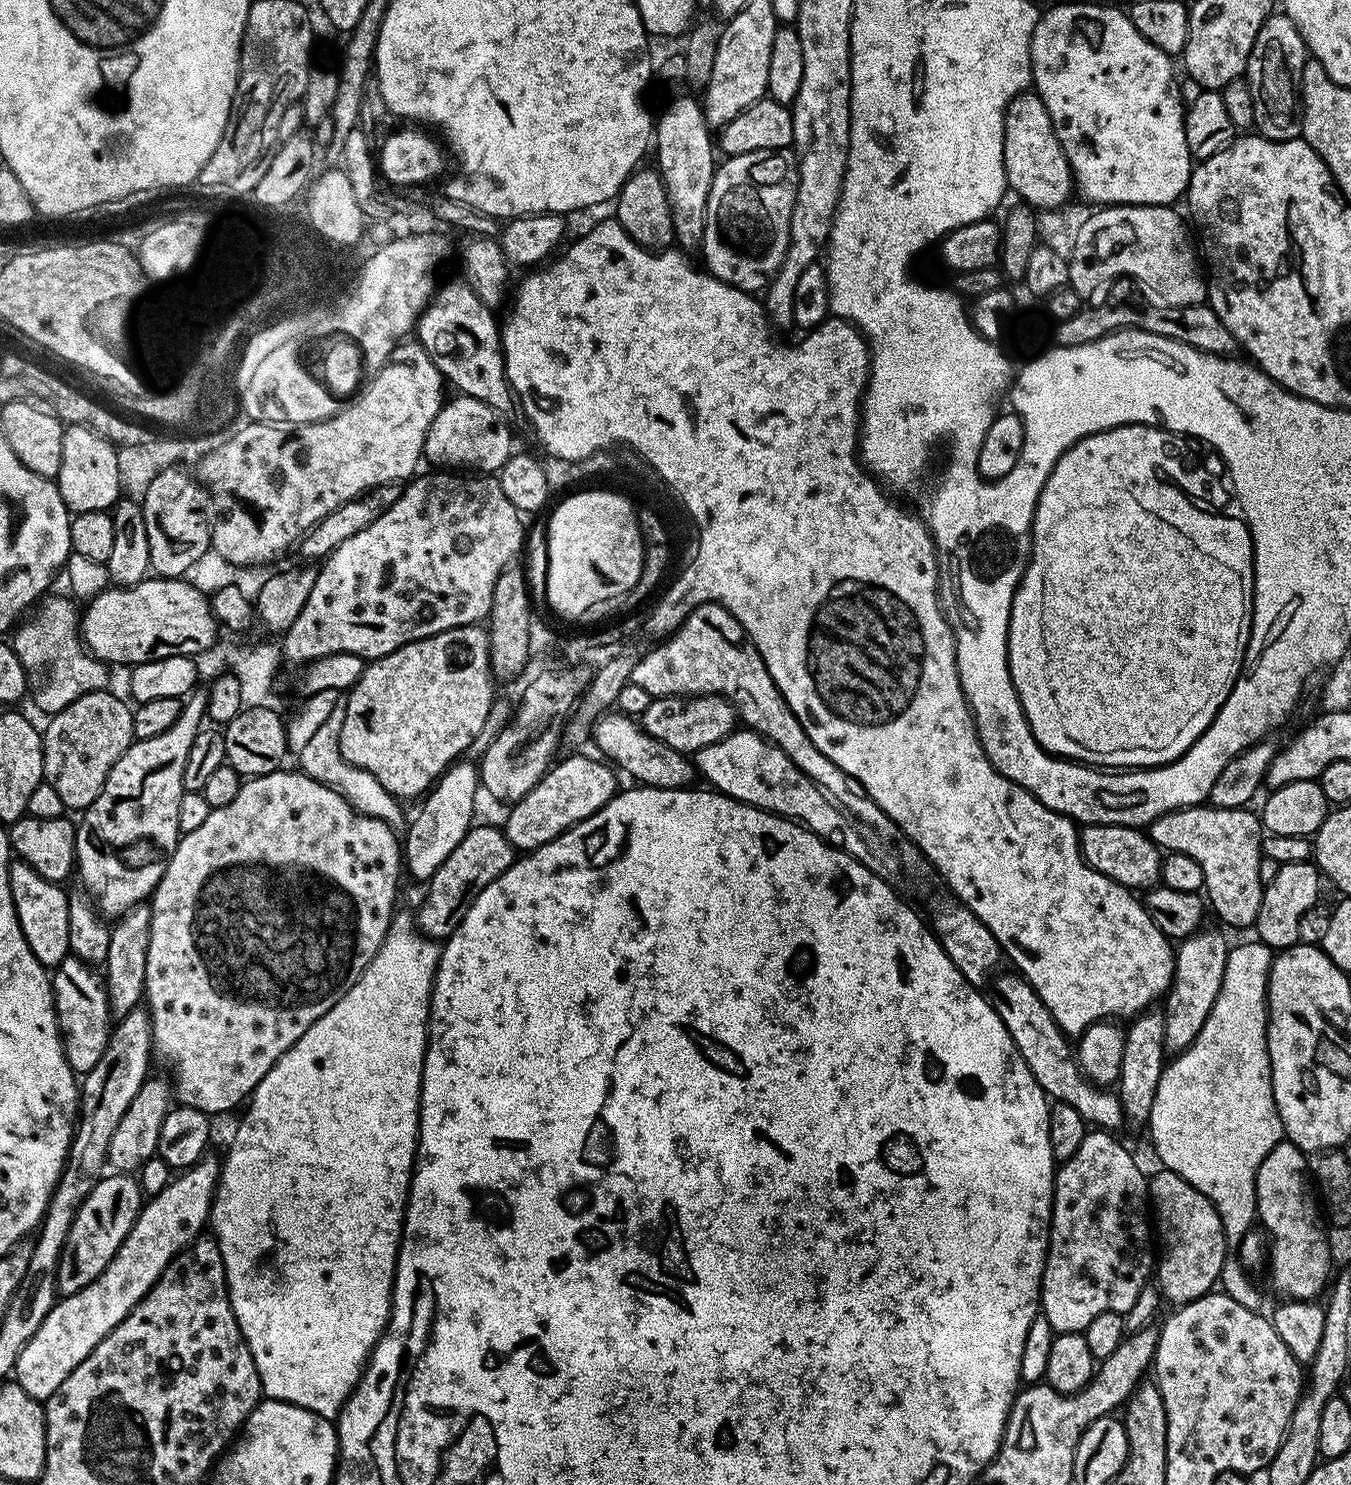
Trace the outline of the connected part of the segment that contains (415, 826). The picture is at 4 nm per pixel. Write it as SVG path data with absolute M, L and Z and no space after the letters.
M459 760L449 765L447 771L429 789L421 801L422 806L414 820L409 821L402 842L402 860L408 875L426 882L437 872L442 862L450 856L450 851L458 846L473 825L474 802L479 793L479 769L472 761Z

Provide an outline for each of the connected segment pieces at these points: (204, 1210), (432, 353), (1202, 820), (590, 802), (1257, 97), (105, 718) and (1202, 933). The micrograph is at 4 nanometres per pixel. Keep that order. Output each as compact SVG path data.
M201 1159L200 1163L181 1171L177 1180L176 1177L169 1179L168 1185L141 1207L135 1226L126 1234L115 1258L101 1276L82 1290L57 1299L34 1338L30 1338L22 1354L18 1354L14 1380L26 1394L41 1402L49 1400L58 1386L92 1353L94 1346L98 1346L155 1286L168 1263L205 1231L222 1167L219 1159L208 1159Z
M457 282L457 284L444 284L441 288L439 285L432 299L428 301L428 307L420 313L414 336L424 348L424 353L434 362L434 366L438 366L440 375L451 387L453 384L457 388L455 390L457 393L480 399L497 413L505 414L504 412L514 408L514 393L504 369L504 347L500 345L501 325L492 316L495 316L493 309L487 308L482 298L478 298L478 294L474 294L474 290L470 290L468 284Z
M1193 806L1178 808L1175 812L1167 812L1158 817L1150 825L1150 835L1157 848L1165 853L1177 852L1186 854L1202 866L1204 875L1203 891L1206 893L1207 903L1220 915L1224 924L1232 928L1251 929L1256 923L1256 915L1262 906L1262 894L1265 884L1258 878L1258 862L1262 855L1262 820L1247 807L1242 808L1214 808L1211 806Z
M568 756L561 764L553 763L544 777L522 799L511 805L512 813L508 821L502 824L502 831L512 843L513 849L527 854L534 848L540 848L555 836L563 834L567 828L573 828L606 806L606 802L618 791L617 773L603 759L595 759Z
M1273 14L1262 26L1258 38L1252 47L1248 59L1246 79L1250 86L1250 94L1254 94L1254 128L1261 136L1268 140L1295 140L1302 132L1302 97L1297 82L1302 78L1306 49L1300 31L1294 26L1287 14Z
M111 691L91 692L66 706L57 716L47 721L48 729L43 729L44 737L44 778L43 783L54 786L65 809L83 810L89 808L98 798L114 762L126 754L126 750L134 742L132 735L132 713L131 707L127 708L116 696L111 696Z
M1207 928L1201 929L1179 943L1175 951L1175 972L1164 998L1166 1004L1162 1006L1166 1026L1165 1053L1185 1052L1194 1042L1194 1038L1198 1038L1202 1026L1206 1026L1206 1018L1217 1000L1218 990L1221 989L1229 947L1229 941L1226 942L1220 933Z

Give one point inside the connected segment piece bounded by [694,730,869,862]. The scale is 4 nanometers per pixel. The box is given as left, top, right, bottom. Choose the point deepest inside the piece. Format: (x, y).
(744, 765)

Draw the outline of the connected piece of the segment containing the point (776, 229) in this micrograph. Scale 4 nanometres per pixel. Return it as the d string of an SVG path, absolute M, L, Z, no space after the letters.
M767 148L750 154L730 156L717 167L706 202L704 237L700 243L702 253L704 252L703 267L711 275L723 284L741 288L743 292L756 294L767 289L769 280L782 266L782 258L786 254L797 179L796 153L788 148Z

